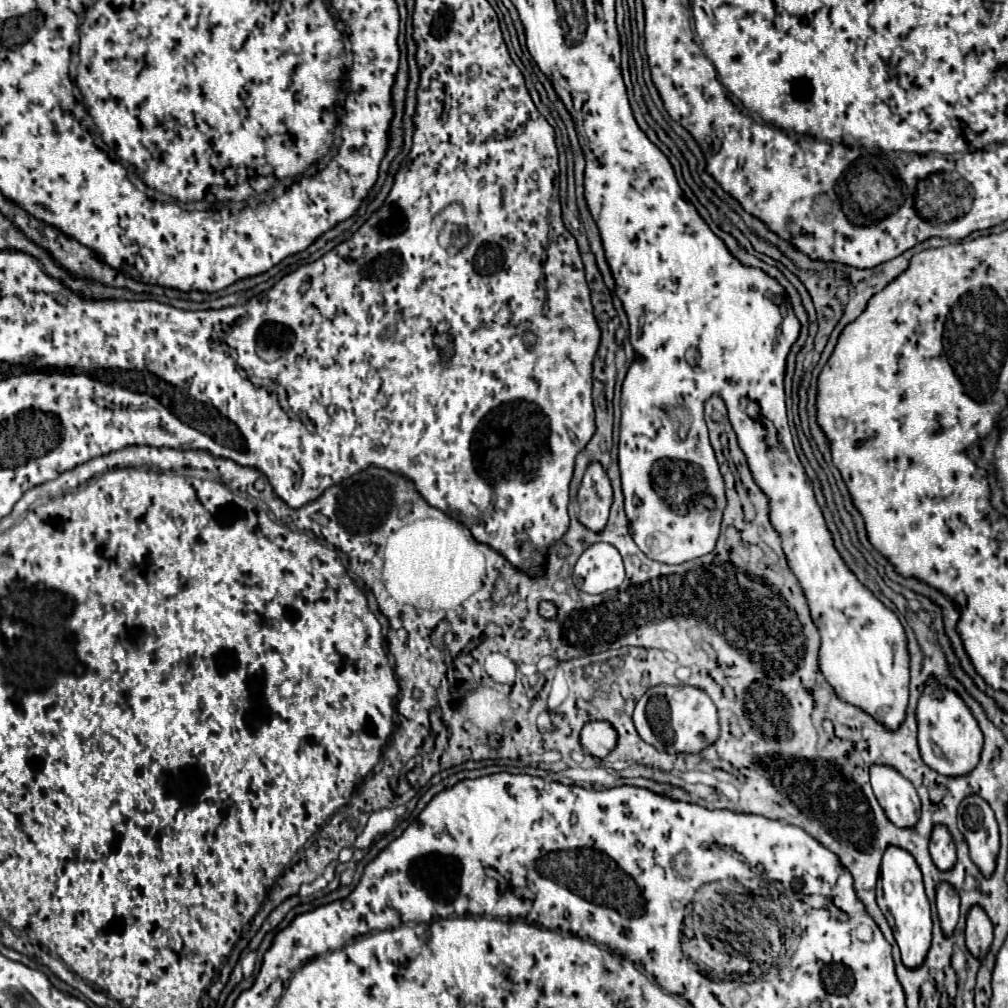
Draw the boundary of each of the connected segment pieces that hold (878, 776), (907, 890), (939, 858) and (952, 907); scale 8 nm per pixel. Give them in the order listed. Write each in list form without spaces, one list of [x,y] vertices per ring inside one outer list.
[[[872,765],[870,781],[878,803],[896,827],[914,827],[914,823],[918,823],[920,799],[908,779],[892,767]]]
[[[888,847],[882,859],[882,869],[880,869],[880,879],[876,887],[878,895],[878,907],[884,913],[894,939],[900,947],[902,953],[902,963],[908,969],[916,969],[924,963],[930,941],[932,941],[932,919],[930,919],[930,903],[924,893],[924,883],[922,883],[922,873],[910,853],[898,847]]]
[[[942,825],[934,827],[934,831],[932,831],[930,855],[932,855],[934,865],[940,871],[950,871],[950,867],[954,867],[954,863],[956,863],[956,845],[954,845],[948,829]]]
[[[940,883],[938,893],[936,893],[936,907],[938,907],[938,917],[940,917],[940,927],[944,935],[952,935],[958,923],[958,893],[952,885]]]

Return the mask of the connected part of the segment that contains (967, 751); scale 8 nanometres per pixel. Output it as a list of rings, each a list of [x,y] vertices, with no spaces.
[[[928,679],[926,689],[918,701],[916,719],[920,755],[930,769],[946,777],[958,777],[968,775],[978,765],[982,753],[982,731],[966,703],[956,693],[938,685],[938,681]]]

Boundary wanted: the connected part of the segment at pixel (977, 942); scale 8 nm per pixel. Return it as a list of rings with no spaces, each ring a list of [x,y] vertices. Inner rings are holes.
[[[976,905],[972,907],[966,919],[966,947],[976,959],[984,961],[986,953],[990,951],[990,945],[992,945],[992,921]]]

